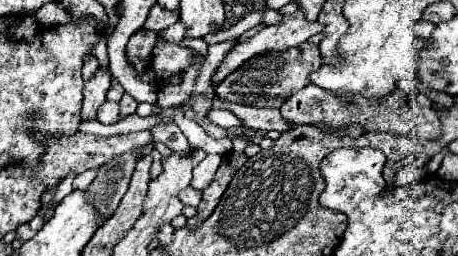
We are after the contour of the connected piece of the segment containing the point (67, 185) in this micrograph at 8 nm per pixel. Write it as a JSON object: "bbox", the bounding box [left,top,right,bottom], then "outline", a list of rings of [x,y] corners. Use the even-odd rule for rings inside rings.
{"bbox":[48,172,76,218],"outline":[[[70,172],[60,184],[58,184],[58,190],[56,190],[56,196],[54,196],[54,204],[52,204],[52,208],[50,208],[50,212],[48,212],[48,218],[52,216],[52,212],[54,212],[54,206],[66,196],[66,194],[70,194],[72,192],[72,180],[76,178],[76,174],[74,172]]]}

